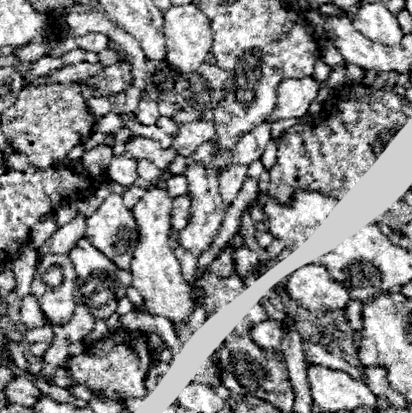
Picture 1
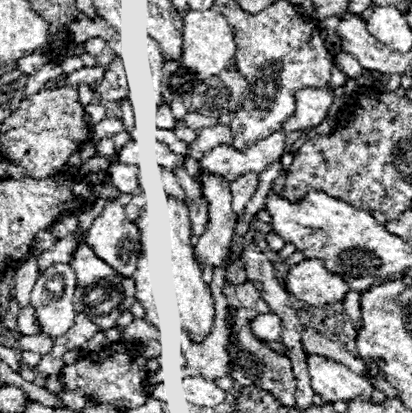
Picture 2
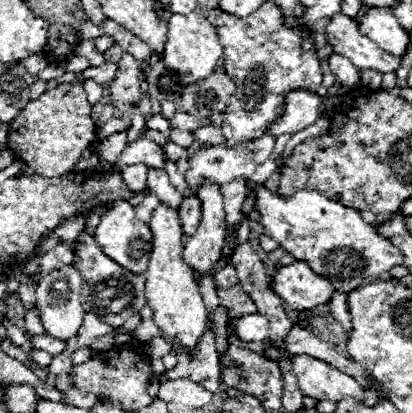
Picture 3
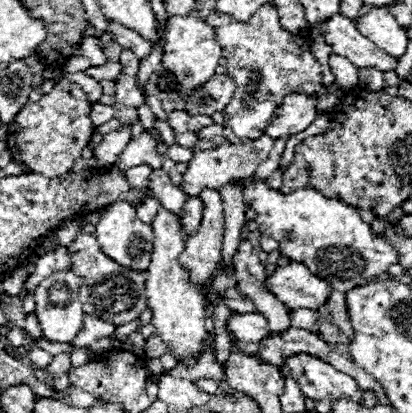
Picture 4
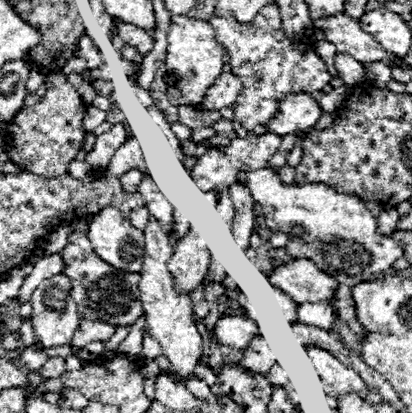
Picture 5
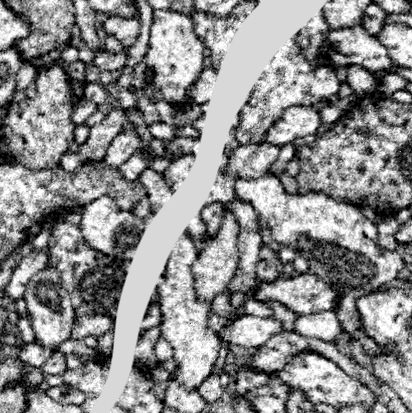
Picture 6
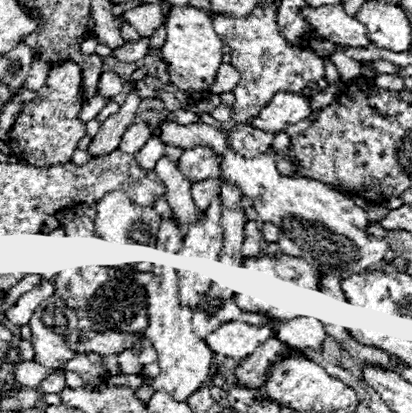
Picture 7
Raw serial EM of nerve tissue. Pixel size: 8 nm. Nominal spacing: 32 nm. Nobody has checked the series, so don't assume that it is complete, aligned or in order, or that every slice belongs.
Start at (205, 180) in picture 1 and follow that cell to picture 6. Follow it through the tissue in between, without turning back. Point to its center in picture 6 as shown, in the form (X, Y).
(218, 264)

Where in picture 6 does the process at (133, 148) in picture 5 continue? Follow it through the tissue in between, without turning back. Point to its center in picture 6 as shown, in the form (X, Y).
(123, 146)

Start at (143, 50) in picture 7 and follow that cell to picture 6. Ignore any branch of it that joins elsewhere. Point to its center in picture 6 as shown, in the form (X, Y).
(107, 62)

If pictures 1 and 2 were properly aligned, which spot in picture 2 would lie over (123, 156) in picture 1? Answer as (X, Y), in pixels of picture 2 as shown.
(121, 162)

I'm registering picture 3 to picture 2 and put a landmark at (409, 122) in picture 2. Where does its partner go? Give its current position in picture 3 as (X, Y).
(405, 122)

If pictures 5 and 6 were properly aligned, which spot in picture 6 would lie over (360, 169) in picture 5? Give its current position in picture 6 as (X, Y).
(356, 177)

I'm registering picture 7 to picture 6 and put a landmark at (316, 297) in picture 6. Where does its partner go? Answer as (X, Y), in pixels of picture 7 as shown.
(303, 277)

